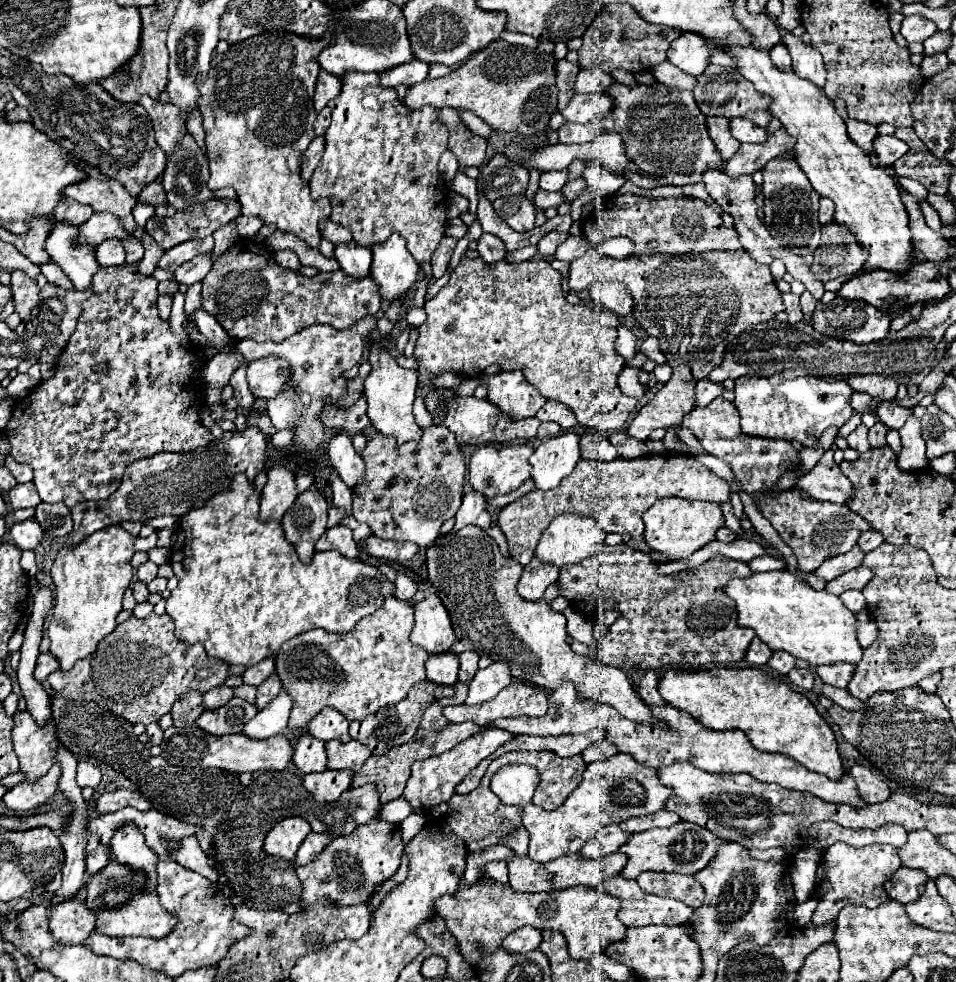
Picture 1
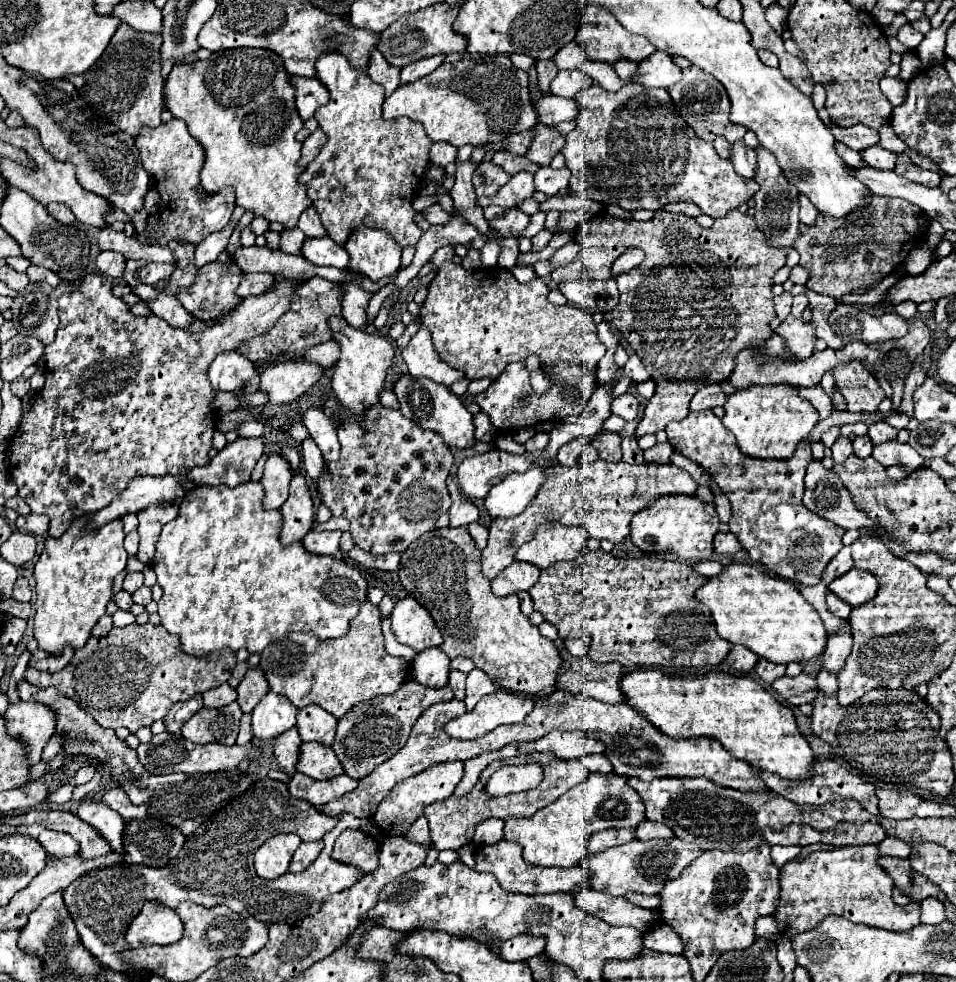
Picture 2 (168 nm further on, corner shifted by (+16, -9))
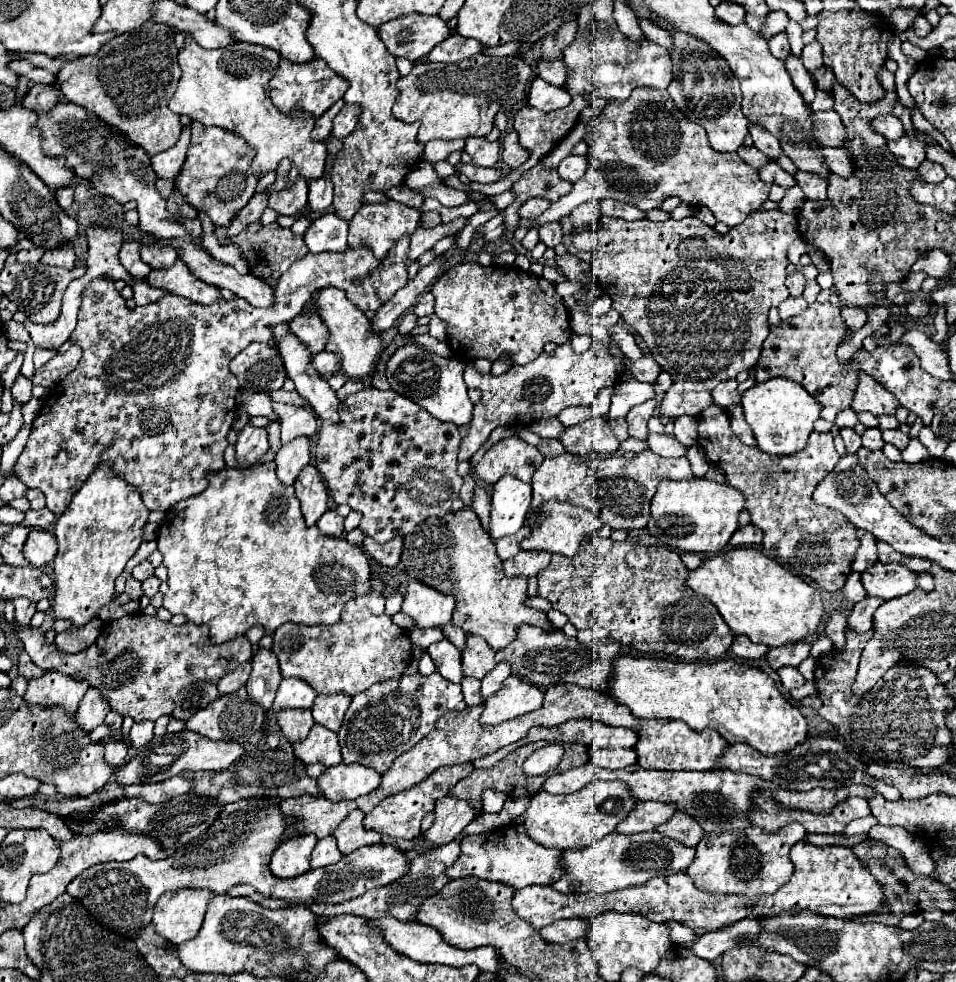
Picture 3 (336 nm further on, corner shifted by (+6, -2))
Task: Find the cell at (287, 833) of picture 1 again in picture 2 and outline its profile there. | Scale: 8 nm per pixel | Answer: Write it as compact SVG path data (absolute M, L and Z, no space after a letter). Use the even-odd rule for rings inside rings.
M286 833L268 839L254 855L254 867L258 877L262 879L276 879L288 871L288 863L292 853L300 845L300 837Z

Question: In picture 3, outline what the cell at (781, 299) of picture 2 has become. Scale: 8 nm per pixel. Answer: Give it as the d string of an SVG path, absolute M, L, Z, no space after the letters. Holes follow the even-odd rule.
M796 270L794 274L790 274L786 278L786 288L788 288L790 296L802 296L804 284L806 284L806 278L804 278L804 274L800 270Z

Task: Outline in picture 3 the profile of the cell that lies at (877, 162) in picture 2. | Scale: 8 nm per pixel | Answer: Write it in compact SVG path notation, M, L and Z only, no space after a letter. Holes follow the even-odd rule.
M902 136L896 142L888 142L888 148L896 156L898 164L906 168L918 168L926 160L926 144L910 136Z

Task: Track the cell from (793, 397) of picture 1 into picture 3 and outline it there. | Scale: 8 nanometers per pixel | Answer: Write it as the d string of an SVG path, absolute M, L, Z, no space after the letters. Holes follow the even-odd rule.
M786 378L766 380L746 390L742 396L742 408L746 422L754 430L758 448L768 454L784 456L796 454L806 446L808 436L814 430L814 422L820 418L822 410L822 406L800 384Z

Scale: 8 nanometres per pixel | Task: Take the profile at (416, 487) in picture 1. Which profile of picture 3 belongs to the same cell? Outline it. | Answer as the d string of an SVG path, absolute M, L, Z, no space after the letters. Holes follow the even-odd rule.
M364 388L364 390L356 392L356 394L350 394L344 402L340 402L338 416L340 416L338 422L322 422L320 424L318 442L316 442L316 468L322 472L322 476L326 480L326 486L328 486L328 492L334 498L336 504L348 504L352 510L358 510L358 512L364 514L364 518L360 522L360 530L366 536L372 536L376 542L388 542L394 536L406 536L406 534L410 534L422 520L426 520L430 516L442 518L442 516L446 516L450 512L452 502L458 498L458 492L462 488L462 478L456 472L456 466L458 466L456 456L458 456L458 448L460 448L458 426L454 426L452 422L440 422L440 420L436 420L426 410L422 410L416 402L410 402L410 398L400 396L394 390L382 392L382 390L376 390L376 388Z

